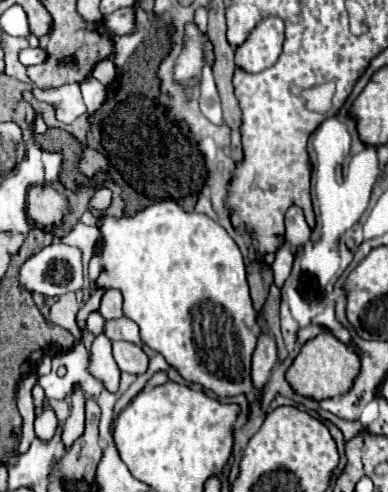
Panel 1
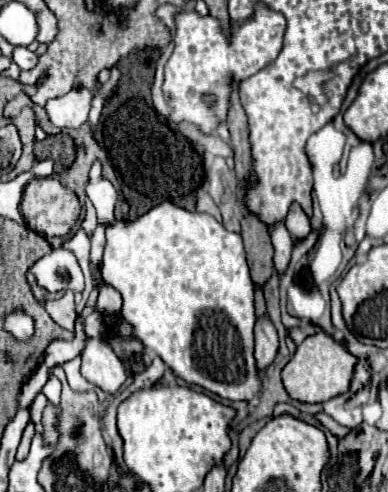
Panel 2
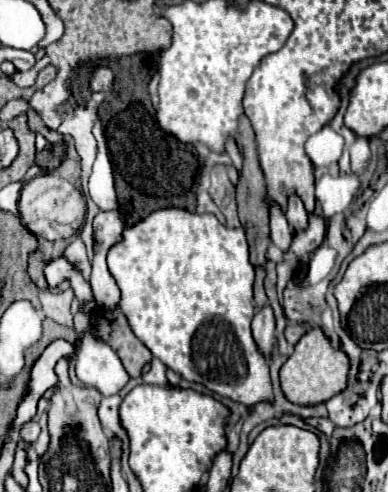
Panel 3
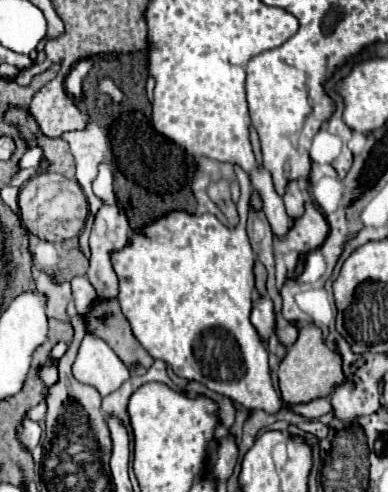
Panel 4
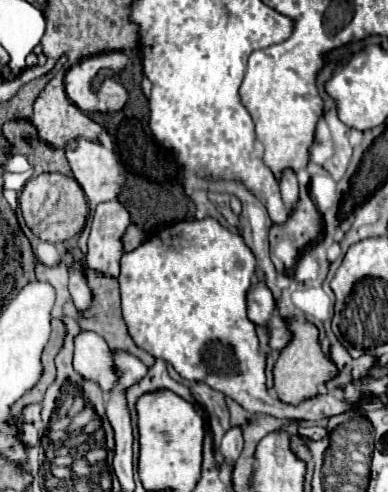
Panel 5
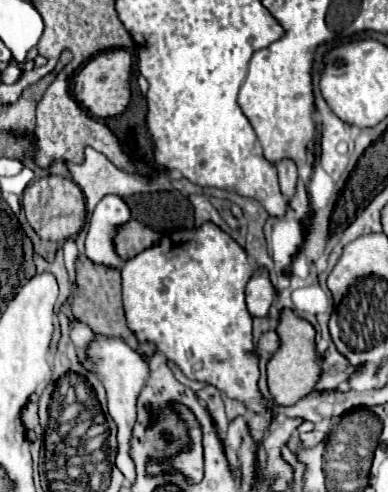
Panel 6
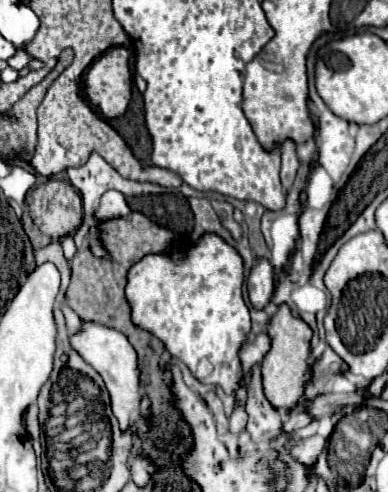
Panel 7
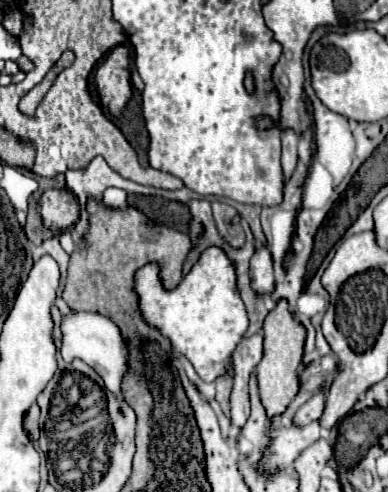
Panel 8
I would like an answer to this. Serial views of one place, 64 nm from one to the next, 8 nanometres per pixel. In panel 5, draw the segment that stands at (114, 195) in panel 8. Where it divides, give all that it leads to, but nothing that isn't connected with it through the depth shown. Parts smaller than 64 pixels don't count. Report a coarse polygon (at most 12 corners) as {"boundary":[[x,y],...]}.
{"boundary":[[122,202],[96,206],[86,264],[120,274],[122,234],[130,214]]}

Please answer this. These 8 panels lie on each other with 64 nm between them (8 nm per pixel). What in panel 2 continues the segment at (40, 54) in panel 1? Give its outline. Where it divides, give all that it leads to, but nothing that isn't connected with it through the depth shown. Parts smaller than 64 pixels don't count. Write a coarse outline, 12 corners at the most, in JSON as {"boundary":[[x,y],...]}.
{"boundary":[[14,48],[12,60],[20,70],[38,64],[38,56],[28,48]]}

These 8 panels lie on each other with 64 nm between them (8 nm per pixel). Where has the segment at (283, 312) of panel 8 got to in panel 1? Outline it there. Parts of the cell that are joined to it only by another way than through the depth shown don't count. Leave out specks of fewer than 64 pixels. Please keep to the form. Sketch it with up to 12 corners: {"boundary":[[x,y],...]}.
{"boundary":[[330,332],[300,348],[286,380],[296,394],[346,394],[360,356]]}

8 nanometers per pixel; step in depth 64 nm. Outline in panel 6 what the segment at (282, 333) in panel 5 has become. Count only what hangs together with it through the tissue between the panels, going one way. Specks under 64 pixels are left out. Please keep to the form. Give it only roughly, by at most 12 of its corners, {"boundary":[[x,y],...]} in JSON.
{"boundary":[[274,326],[260,336],[254,352],[278,350],[280,340]]}

